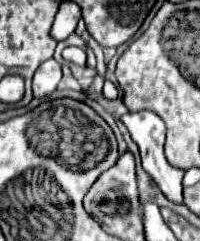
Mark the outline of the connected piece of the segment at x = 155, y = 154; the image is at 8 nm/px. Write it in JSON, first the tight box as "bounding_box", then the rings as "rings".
{"bounding_box":[120,112,184,202],"rings":[[[128,112],[120,120],[128,128],[132,140],[140,148],[142,168],[158,184],[170,202],[182,202],[182,178],[184,170],[178,170],[166,162],[164,156],[164,136],[166,126],[162,118],[154,112]]]}

